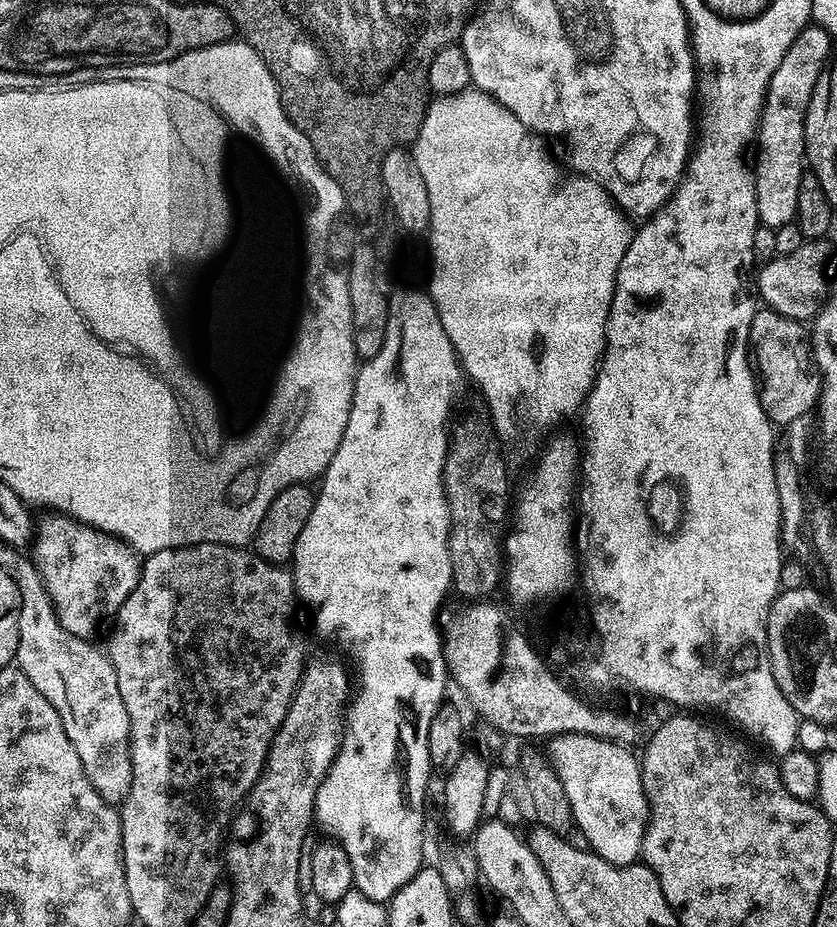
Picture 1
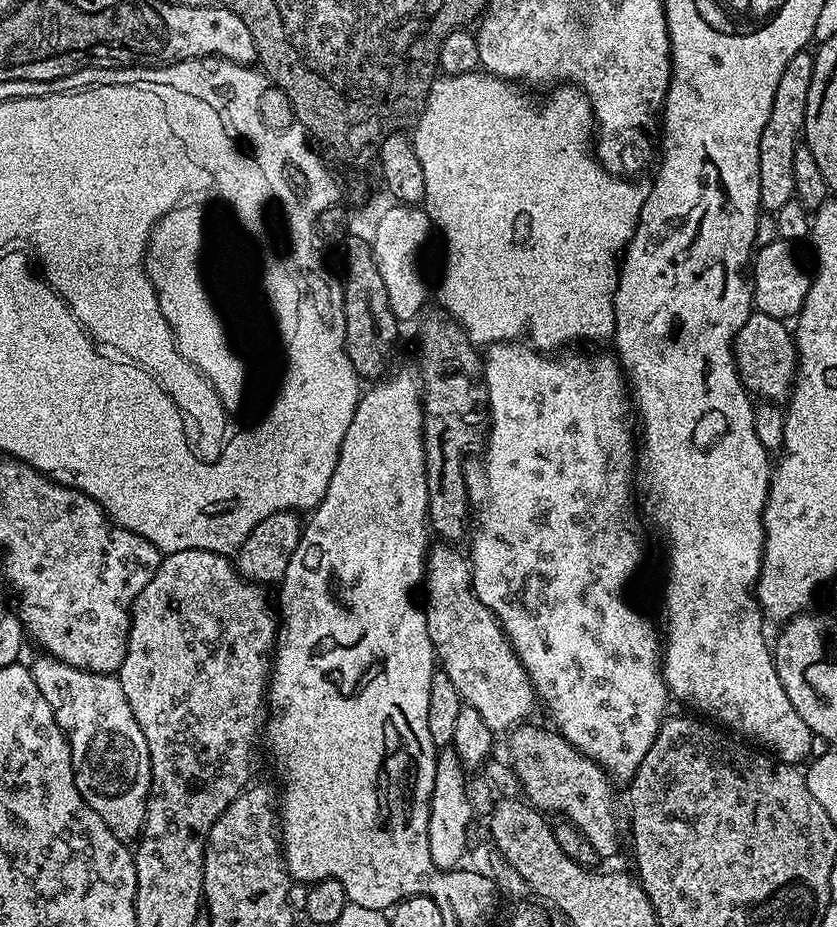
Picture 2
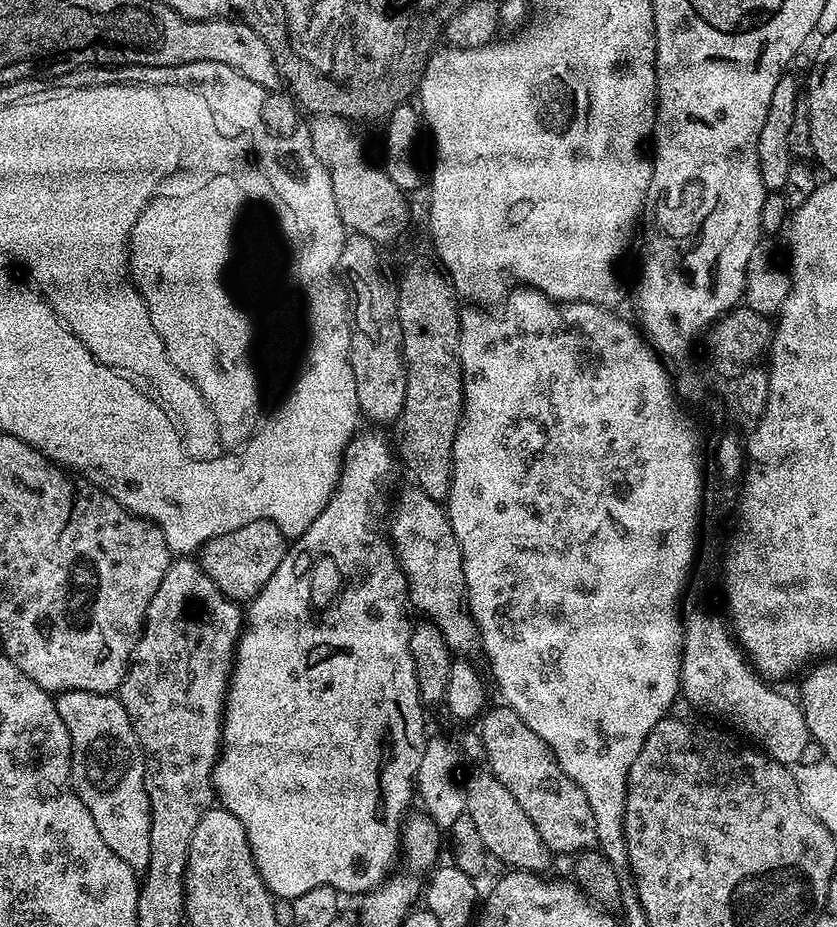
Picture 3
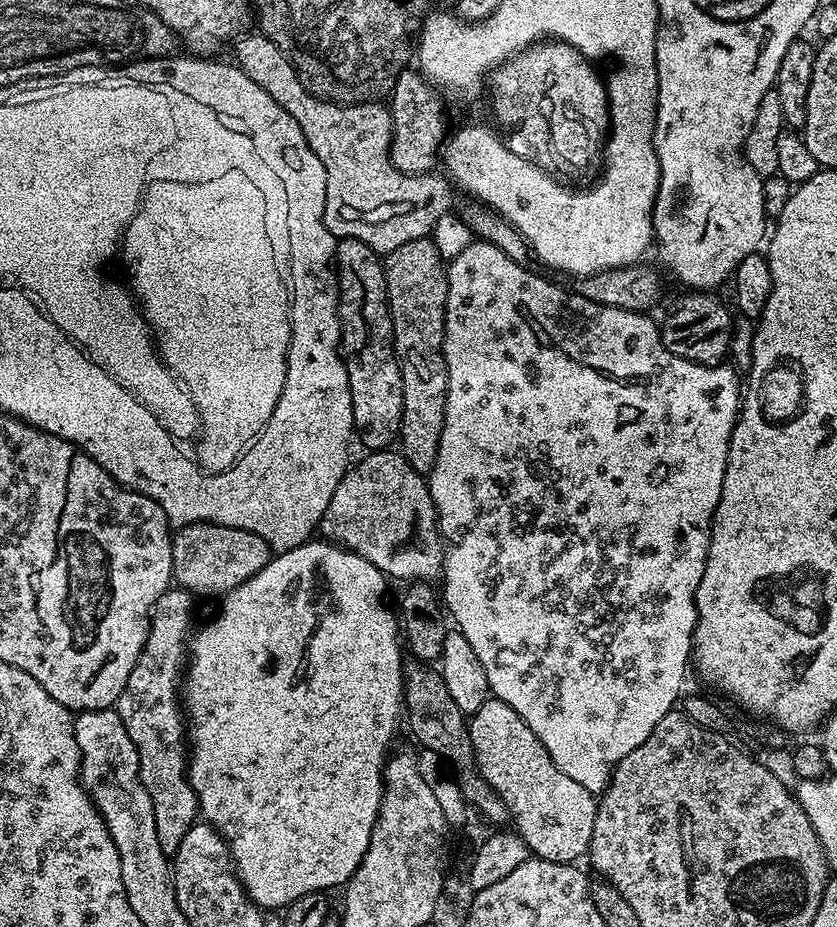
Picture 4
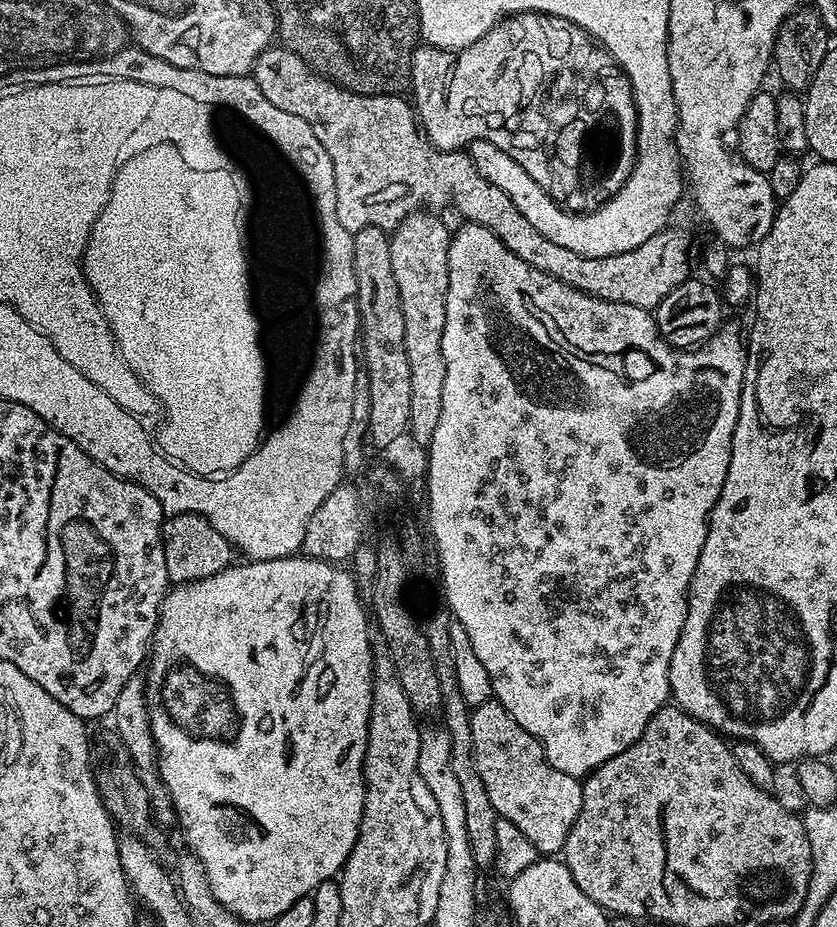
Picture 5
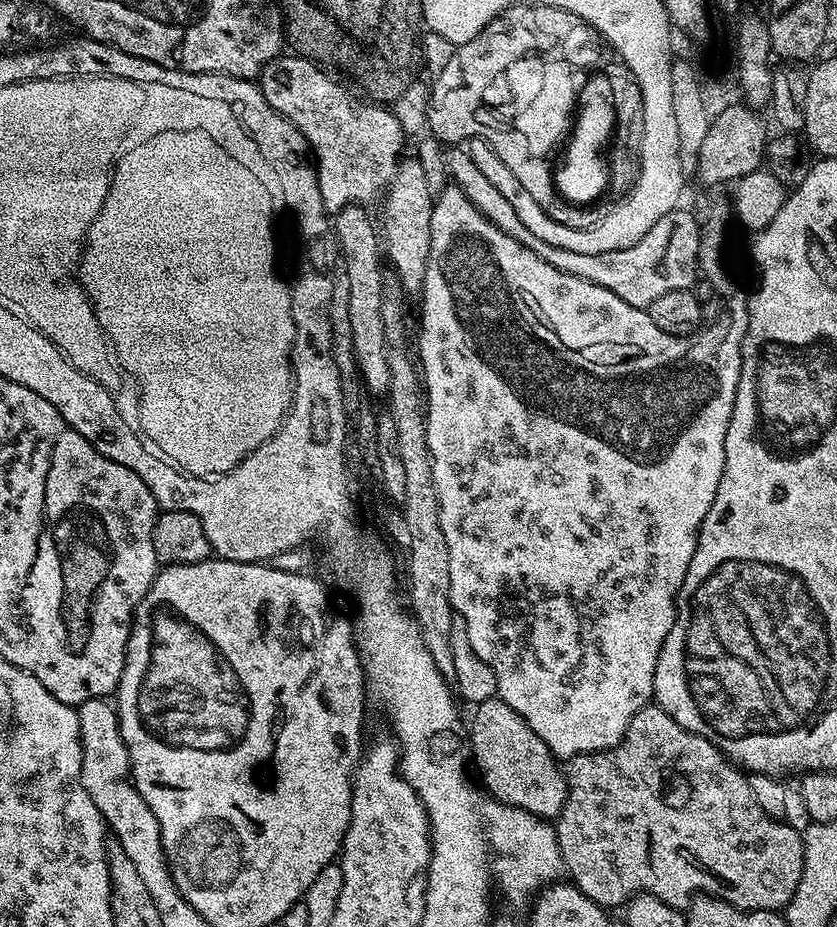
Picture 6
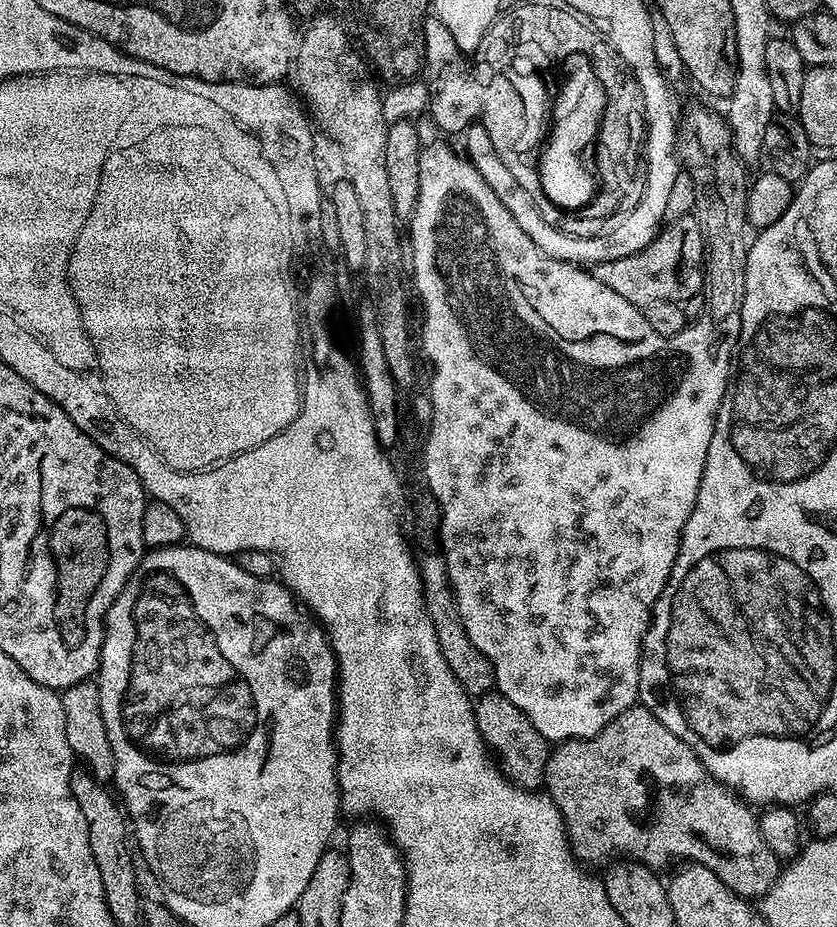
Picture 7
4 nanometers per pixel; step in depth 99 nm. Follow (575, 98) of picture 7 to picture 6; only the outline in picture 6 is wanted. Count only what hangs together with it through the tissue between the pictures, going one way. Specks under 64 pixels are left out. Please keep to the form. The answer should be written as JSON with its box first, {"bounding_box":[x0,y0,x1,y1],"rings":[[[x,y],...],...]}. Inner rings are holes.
{"bounding_box":[554,74,616,206],"rings":[[[603,74],[589,77],[586,86],[580,92],[577,111],[564,151],[566,154],[555,171],[554,178],[557,190],[563,201],[587,206],[611,183],[611,163],[606,155],[616,127],[613,86]]]}

